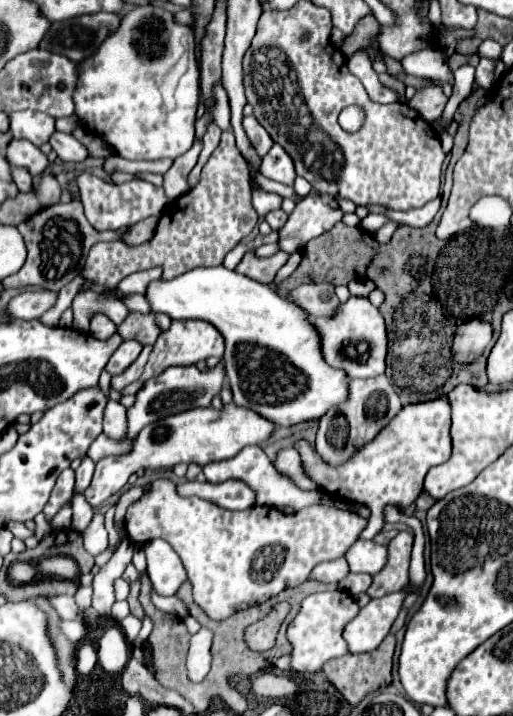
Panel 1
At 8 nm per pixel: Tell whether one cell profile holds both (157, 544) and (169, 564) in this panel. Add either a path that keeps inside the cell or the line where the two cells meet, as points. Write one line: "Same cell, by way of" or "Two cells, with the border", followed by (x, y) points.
Same cell, by way of (165, 554)

